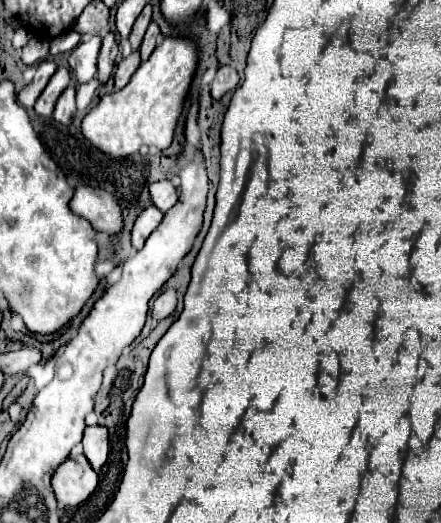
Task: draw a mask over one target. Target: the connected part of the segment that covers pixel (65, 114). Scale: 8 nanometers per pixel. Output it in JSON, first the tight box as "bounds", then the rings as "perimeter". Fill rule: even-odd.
{"bounds":[54,84,76,126],"perimeter":[[[70,84],[62,92],[58,102],[56,102],[56,110],[54,110],[54,120],[56,122],[66,124],[66,126],[72,122],[72,116],[76,114],[76,100],[74,100],[74,96],[76,96],[76,88],[74,88],[74,84]]]}

